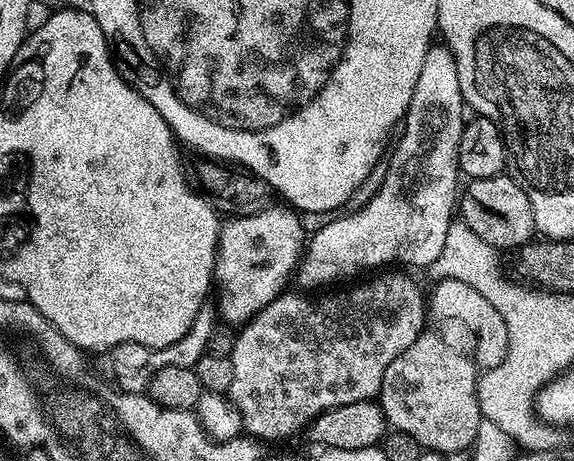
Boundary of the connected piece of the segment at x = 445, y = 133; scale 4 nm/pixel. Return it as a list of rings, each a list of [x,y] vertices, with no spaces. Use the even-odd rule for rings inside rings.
[[[434,46],[426,54],[425,60],[422,61],[422,71],[418,74],[418,83],[414,85],[414,94],[410,98],[408,113],[406,113],[402,121],[404,133],[401,134],[400,141],[397,142],[392,156],[390,152],[390,155],[387,157],[388,169],[386,170],[385,181],[382,182],[381,188],[374,194],[374,198],[370,198],[370,202],[366,202],[366,206],[362,206],[356,212],[337,215],[334,222],[322,226],[322,230],[313,232],[307,237],[304,254],[300,257],[299,265],[294,273],[295,282],[297,281],[304,288],[320,288],[316,290],[324,290],[327,289],[324,288],[327,284],[332,284],[335,280],[348,280],[351,276],[356,276],[359,272],[366,271],[367,268],[380,270],[385,266],[404,266],[400,264],[409,264],[412,268],[427,269],[436,261],[438,254],[442,254],[442,250],[446,246],[446,234],[450,230],[452,223],[454,223],[454,213],[458,208],[458,189],[462,184],[462,173],[460,171],[460,163],[458,162],[458,146],[462,142],[462,130],[466,123],[464,112],[466,113],[466,105],[464,103],[464,95],[462,94],[462,86],[458,86],[458,66],[454,66],[454,54],[450,54],[448,48]]]

